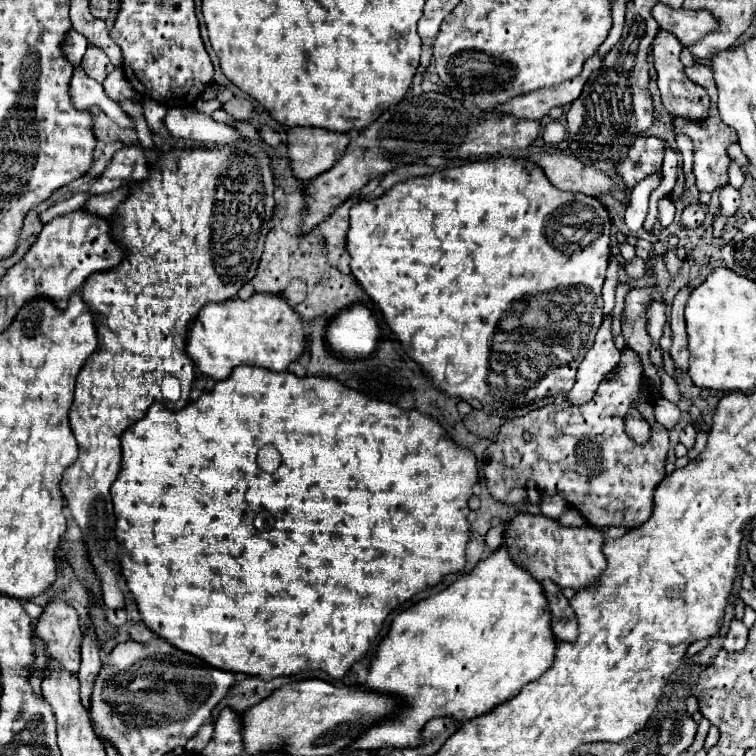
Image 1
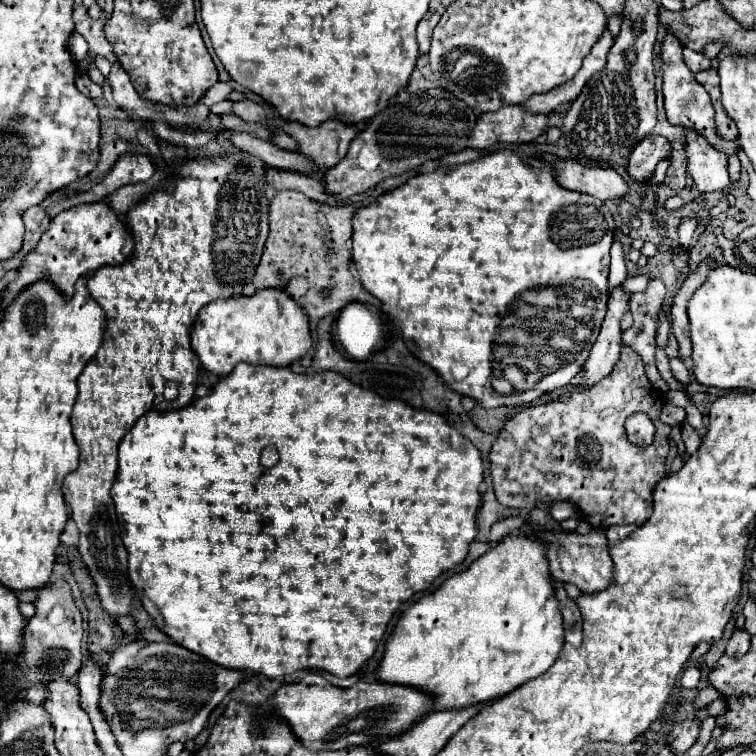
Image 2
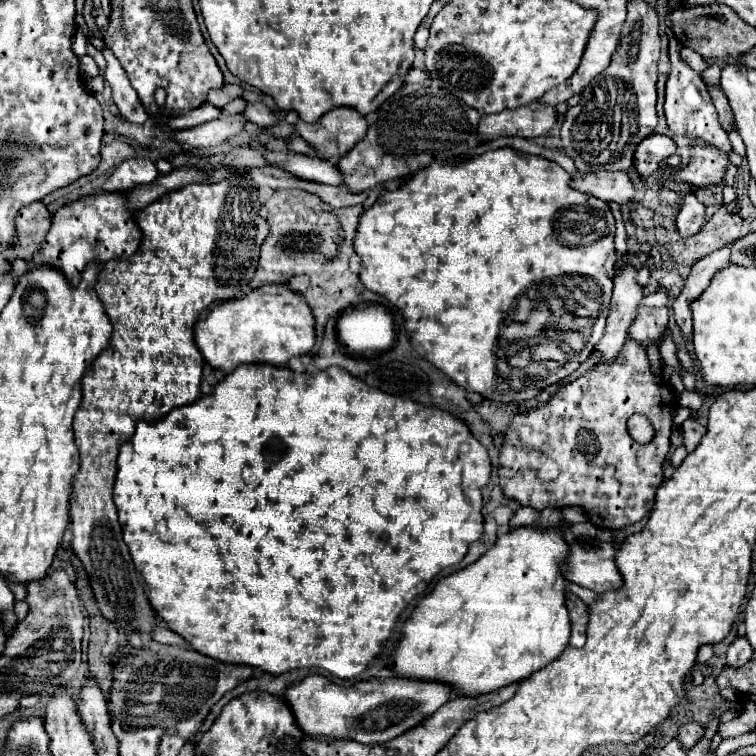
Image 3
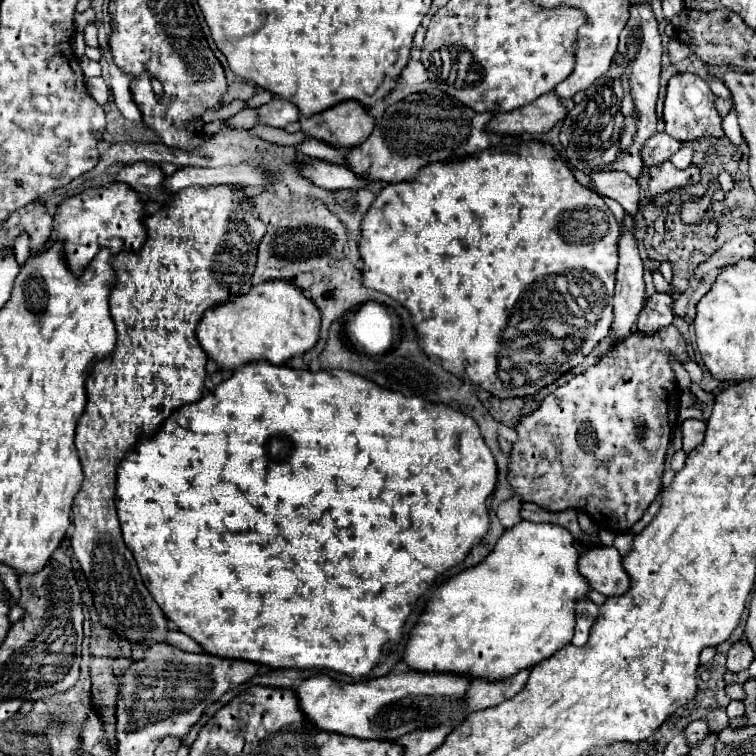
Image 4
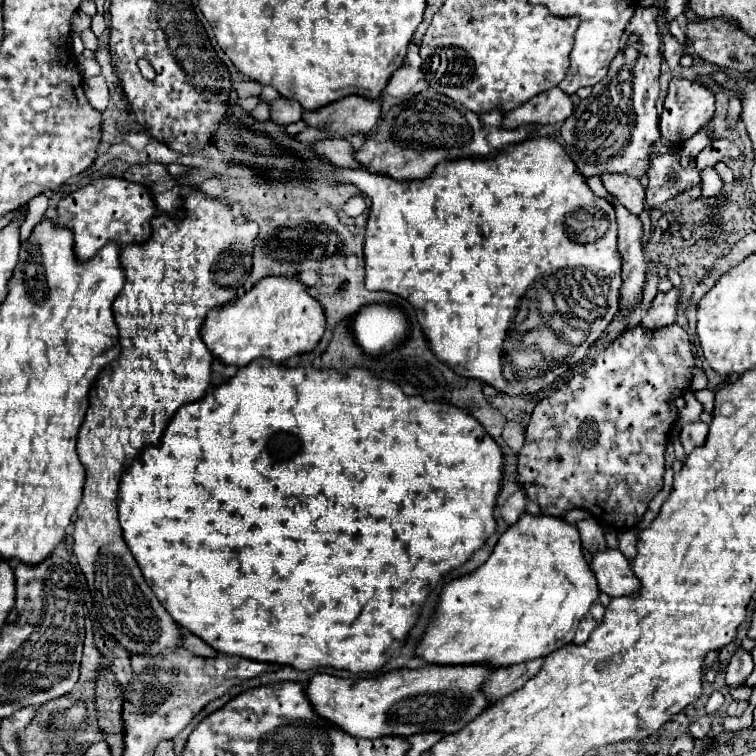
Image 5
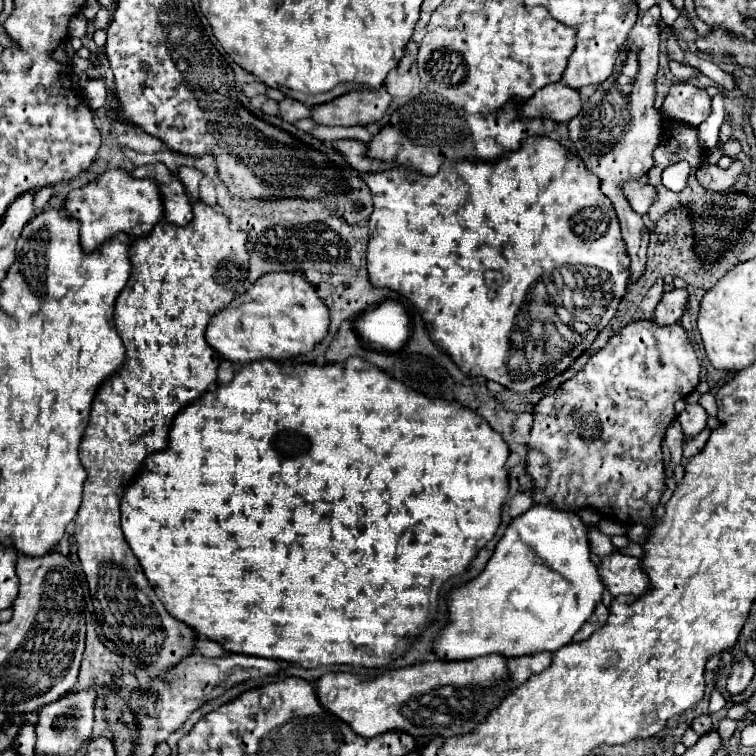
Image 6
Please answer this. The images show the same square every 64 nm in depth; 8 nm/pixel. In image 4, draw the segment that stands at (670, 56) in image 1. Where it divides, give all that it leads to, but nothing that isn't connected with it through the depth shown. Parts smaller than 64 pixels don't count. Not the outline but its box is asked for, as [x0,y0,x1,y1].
[664,72,724,142]

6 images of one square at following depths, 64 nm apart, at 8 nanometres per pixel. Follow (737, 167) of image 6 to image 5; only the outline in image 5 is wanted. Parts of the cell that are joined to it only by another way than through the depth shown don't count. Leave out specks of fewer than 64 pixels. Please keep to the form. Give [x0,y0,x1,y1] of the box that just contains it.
[700,168,724,198]

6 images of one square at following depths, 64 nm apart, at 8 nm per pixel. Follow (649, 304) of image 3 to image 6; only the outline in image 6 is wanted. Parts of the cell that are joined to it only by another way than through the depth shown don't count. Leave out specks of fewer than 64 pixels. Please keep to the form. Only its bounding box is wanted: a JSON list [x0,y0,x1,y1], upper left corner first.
[652,290,686,326]

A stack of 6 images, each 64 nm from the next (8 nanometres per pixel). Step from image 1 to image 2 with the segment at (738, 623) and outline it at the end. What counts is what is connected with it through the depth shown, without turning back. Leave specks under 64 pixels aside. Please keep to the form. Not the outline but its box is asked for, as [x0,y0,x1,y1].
[726,628,750,658]

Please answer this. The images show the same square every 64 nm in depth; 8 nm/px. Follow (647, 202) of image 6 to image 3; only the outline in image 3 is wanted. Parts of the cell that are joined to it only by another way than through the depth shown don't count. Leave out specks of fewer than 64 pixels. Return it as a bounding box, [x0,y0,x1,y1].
[570,170,634,204]

